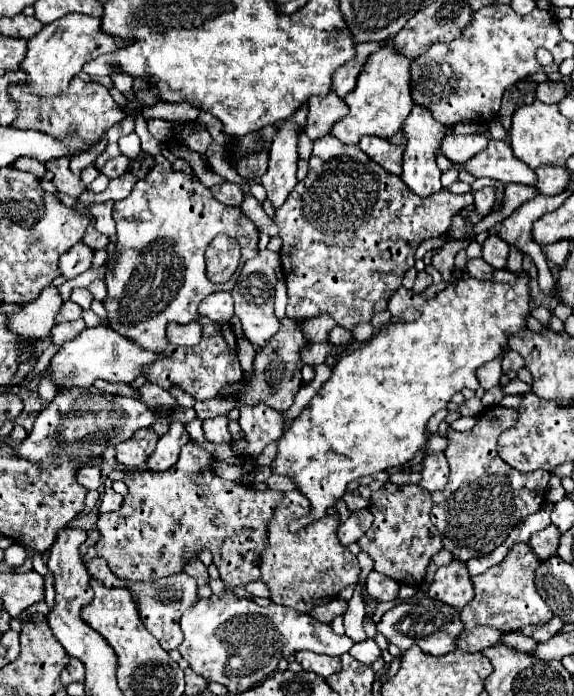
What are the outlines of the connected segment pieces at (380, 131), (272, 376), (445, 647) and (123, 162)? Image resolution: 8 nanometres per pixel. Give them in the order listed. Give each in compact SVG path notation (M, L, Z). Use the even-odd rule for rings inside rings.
M391 39L385 41L387 45L373 53L357 77L357 85L351 93L345 95L345 103L349 105L349 115L337 121L331 127L331 135L343 141L345 145L357 145L359 137L363 135L377 135L377 137L391 137L393 133L403 129L403 121L413 109L411 89L409 89L409 65L411 61L403 55L393 51Z
M283 317L279 323L281 323L281 329L275 333L275 337L271 337L271 341L255 353L253 377L241 379L237 383L231 383L231 385L223 387L221 395L233 397L237 407L243 407L243 405L255 407L259 403L265 403L271 409L287 411L293 405L293 397L303 383L301 381L301 367L303 367L301 351L305 347L311 347L311 341L305 337L299 323L291 321L291 317Z
M423 597L419 601L411 601L411 603L399 603L393 609L385 611L381 621L377 623L377 631L393 645L397 645L401 651L407 651L411 645L419 645L423 653L427 655L445 655L449 651L455 651L455 641L459 637L459 633L463 631L463 623L459 619L459 611Z
M120 154L116 158L109 160L102 168L101 172L109 179L115 179L128 171L129 159Z

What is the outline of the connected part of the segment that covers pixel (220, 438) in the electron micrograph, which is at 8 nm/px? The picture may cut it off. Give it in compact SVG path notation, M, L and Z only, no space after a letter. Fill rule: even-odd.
M219 415L219 417L215 417L215 419L203 421L203 431L205 431L207 441L217 443L217 445L229 443L229 441L231 441L231 435L229 435L229 431L227 431L227 423L229 423L227 415Z

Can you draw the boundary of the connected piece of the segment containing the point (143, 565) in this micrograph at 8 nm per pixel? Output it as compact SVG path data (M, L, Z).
M189 441L189 443L183 447L181 457L179 457L179 461L175 463L175 467L171 467L171 469L167 469L167 471L163 471L163 473L155 473L155 471L147 471L147 469L137 469L137 471L127 471L127 473L125 473L125 479L123 479L123 481L127 483L129 493L127 493L127 497L125 497L125 501L123 501L123 507L121 507L119 511L101 513L101 515L99 515L99 519L97 519L97 529L99 529L101 537L99 537L99 541L95 543L97 555L101 555L101 557L107 559L111 571L113 571L117 577L129 579L129 581L153 581L153 579L163 579L163 577L169 577L169 575L173 575L173 573L183 571L183 565L185 565L187 561L191 561L193 557L197 557L197 553L199 553L201 549L209 549L209 551L213 553L215 565L219 567L221 581L223 581L225 585L243 587L243 585L247 585L247 583L251 583L251 581L259 581L259 577L261 577L261 573L259 573L261 551L263 551L265 545L267 545L267 523L269 523L269 519L273 517L273 511L275 511L277 503L281 501L281 495L283 495L283 493L279 493L279 491L269 491L269 489L267 489L267 491L253 491L253 489L243 487L243 485L237 485L237 483L233 483L233 481L225 481L225 479L217 477L217 475L209 469L209 463L211 463L211 461L213 461L213 457L209 457L209 453L207 453L203 447L199 447L197 443Z

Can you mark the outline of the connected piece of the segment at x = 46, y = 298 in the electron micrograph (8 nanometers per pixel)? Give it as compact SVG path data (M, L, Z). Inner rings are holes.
M45 287L35 301L23 303L17 313L7 313L7 323L13 333L27 339L43 339L55 325L55 317L63 305L61 293L57 287Z

